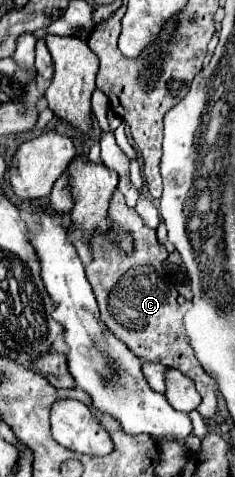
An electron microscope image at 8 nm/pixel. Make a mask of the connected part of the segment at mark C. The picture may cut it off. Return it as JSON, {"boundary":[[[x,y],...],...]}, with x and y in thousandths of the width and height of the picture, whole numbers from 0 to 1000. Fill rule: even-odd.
{"boundary":[[[494,398],[477,411],[464,455],[481,478],[472,488],[421,491],[387,501],[391,549],[366,558],[374,591],[400,608],[400,621],[426,642],[434,675],[511,709],[536,717],[536,725],[596,751],[630,759],[672,759],[698,767],[740,767],[826,801],[843,801],[843,822],[860,830],[860,843],[843,851],[843,864],[868,876],[902,876],[919,868],[919,801],[885,792],[885,784],[860,776],[851,759],[834,755],[809,721],[791,717],[783,696],[783,646],[749,633],[757,608],[740,595],[698,591],[698,566],[689,549],[715,541],[715,528],[698,516],[672,512],[664,482],[638,482],[613,474],[604,457],[579,449],[579,440],[545,436],[528,423],[528,411]],[[498,486],[549,486],[562,495],[562,528],[528,532],[498,512],[506,495]],[[468,583],[511,587],[502,600],[468,600]]]}

